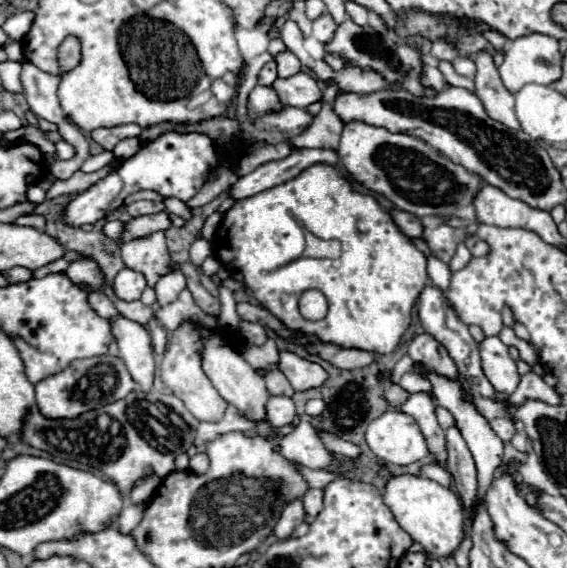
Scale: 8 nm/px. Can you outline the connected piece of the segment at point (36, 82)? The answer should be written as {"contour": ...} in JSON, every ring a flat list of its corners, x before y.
{"contour":[[23,64,23,74,21,74,21,82,23,82,23,96,27,98,31,110,37,114,37,118,43,118,47,122,53,122,57,126,57,132,61,134,61,138,65,142,69,142,73,148,75,148,75,156,71,160,59,160,51,166,51,174,55,178,61,178,61,180,67,180,73,172,77,172,81,168,81,164,91,156,89,152,89,144,85,140,85,136,79,132,79,128,65,116,65,112,61,110,61,104,59,104,59,98,57,98,57,86,59,86,59,76,51,76,43,70,39,70,37,66,33,64]]}

